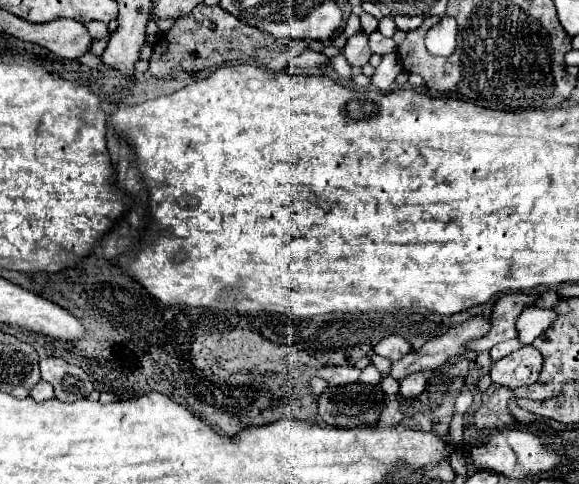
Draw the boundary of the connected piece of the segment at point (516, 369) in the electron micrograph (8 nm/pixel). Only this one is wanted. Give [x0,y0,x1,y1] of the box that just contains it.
[489,346,543,390]

